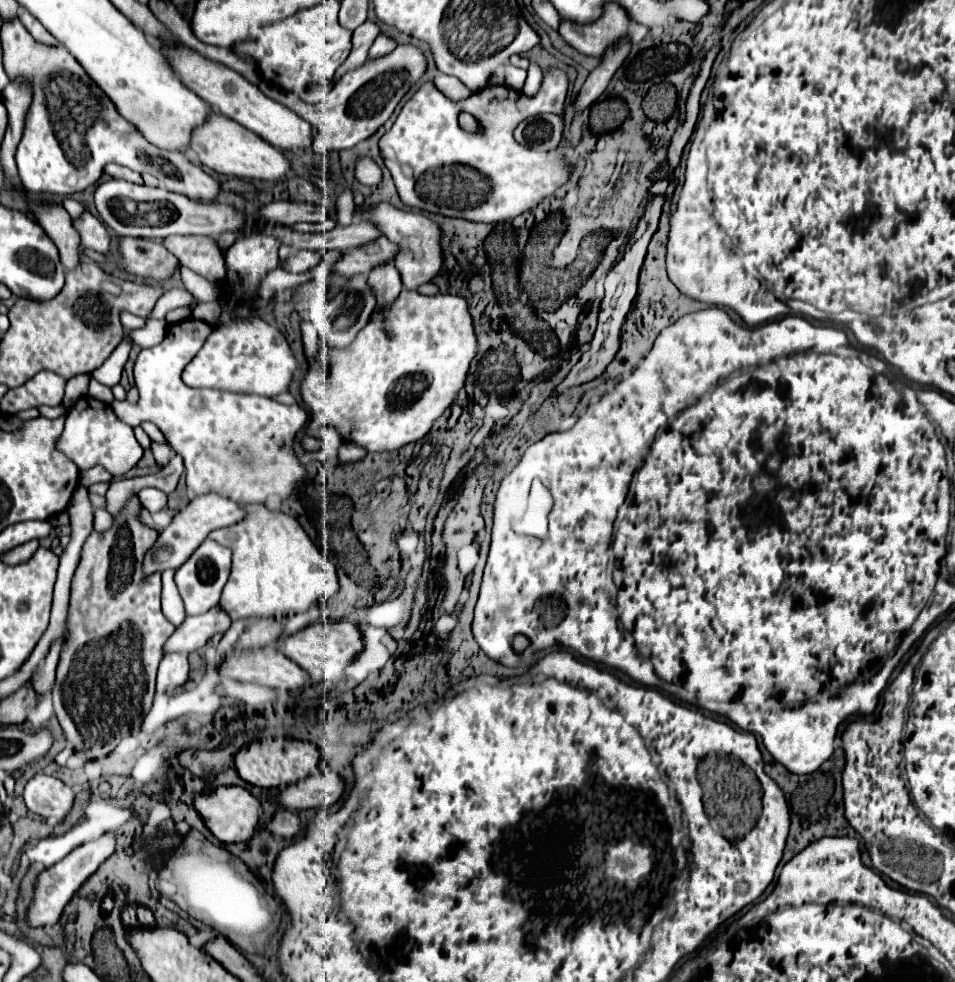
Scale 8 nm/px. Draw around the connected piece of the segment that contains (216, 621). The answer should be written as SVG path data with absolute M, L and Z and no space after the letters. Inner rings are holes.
M211 608L199 616L187 616L185 622L173 632L169 642L165 644L167 652L185 652L191 654L203 648L211 636L223 634L231 626L229 616L219 608Z

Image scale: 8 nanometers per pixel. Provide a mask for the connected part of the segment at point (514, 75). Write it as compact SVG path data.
M505 64L505 80L507 80L509 88L521 92L523 84L525 84L525 78L527 78L527 70L521 70L521 68L515 68L511 64Z

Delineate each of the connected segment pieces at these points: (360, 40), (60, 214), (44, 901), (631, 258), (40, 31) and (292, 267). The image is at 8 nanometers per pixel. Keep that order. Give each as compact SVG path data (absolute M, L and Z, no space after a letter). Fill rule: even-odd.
M365 20L365 22L353 32L353 50L351 50L349 58L345 60L345 64L337 70L337 78L335 78L335 80L339 80L345 72L361 66L361 64L367 60L369 48L371 48L373 40L375 40L379 34L381 34L379 26L377 26L375 22L371 22L371 20Z
M35 204L33 210L41 228L55 242L65 270L71 272L73 268L77 268L81 240L71 224L71 216L67 214L67 210L63 206L39 206L39 204Z
M113 832L103 834L97 840L85 842L83 846L75 848L69 856L65 856L61 862L57 862L55 866L47 868L35 886L35 900L33 906L29 910L29 924L31 926L53 926L61 920L65 906L73 900L73 896L79 892L79 888L87 882L87 878L91 874L95 874L99 870L99 866L117 850L117 836Z
M657 194L655 198L651 198L647 202L647 208L645 208L645 214L637 226L637 230L633 232L629 244L625 246L625 254L623 258L609 270L607 274L607 280L605 280L605 298L601 302L601 312L599 312L599 324L597 324L597 330L595 330L595 336L589 344L589 350L581 356L581 360L573 366L573 370L569 372L569 376L557 386L557 394L563 394L567 388L571 386L581 386L585 382L591 382L595 378L599 378L607 366L615 360L617 352L619 352L619 346L621 346L621 328L623 328L623 322L631 310L631 302L633 298L637 296L637 276L639 276L639 270L641 270L641 264L643 264L643 258L647 254L647 244L651 242L651 236L655 234L657 230L657 224L659 224L659 216L661 216L661 206L665 202L665 196L663 194Z
M21 10L21 12L19 12L19 18L23 20L25 28L31 32L31 36L33 36L37 42L47 44L47 46L59 46L57 38L55 38L55 36L51 36L51 34L43 28L43 24L41 24L35 16L31 16L27 10Z
M297 250L291 260L287 264L279 264L281 268L289 270L289 272L305 272L305 270L311 270L315 268L319 262L323 260L323 254L321 252L311 252L311 250Z

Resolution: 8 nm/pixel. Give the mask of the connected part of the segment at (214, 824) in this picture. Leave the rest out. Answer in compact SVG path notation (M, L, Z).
M221 786L211 794L197 796L195 808L201 814L201 818L205 820L207 828L213 832L213 836L223 844L249 842L257 834L259 820L261 820L261 814L263 814L259 800L249 790L245 790L241 786Z

